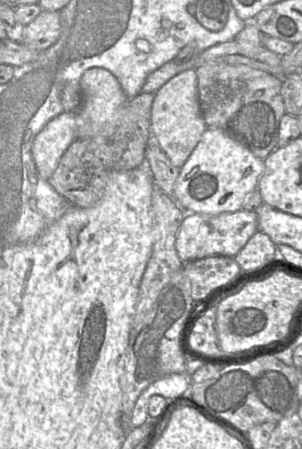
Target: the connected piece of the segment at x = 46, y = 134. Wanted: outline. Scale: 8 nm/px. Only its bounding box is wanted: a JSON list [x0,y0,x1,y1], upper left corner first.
[31,112,76,180]

